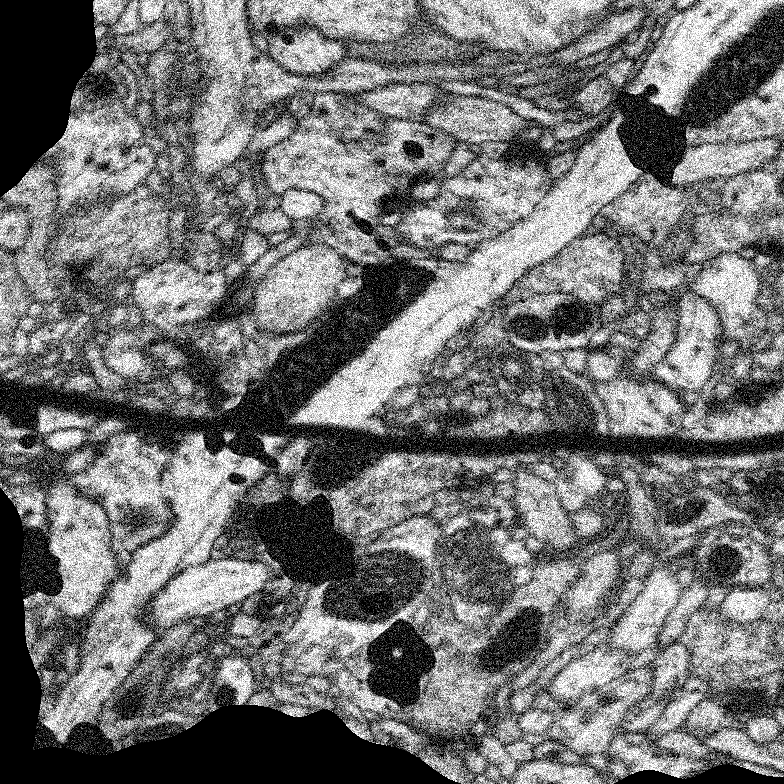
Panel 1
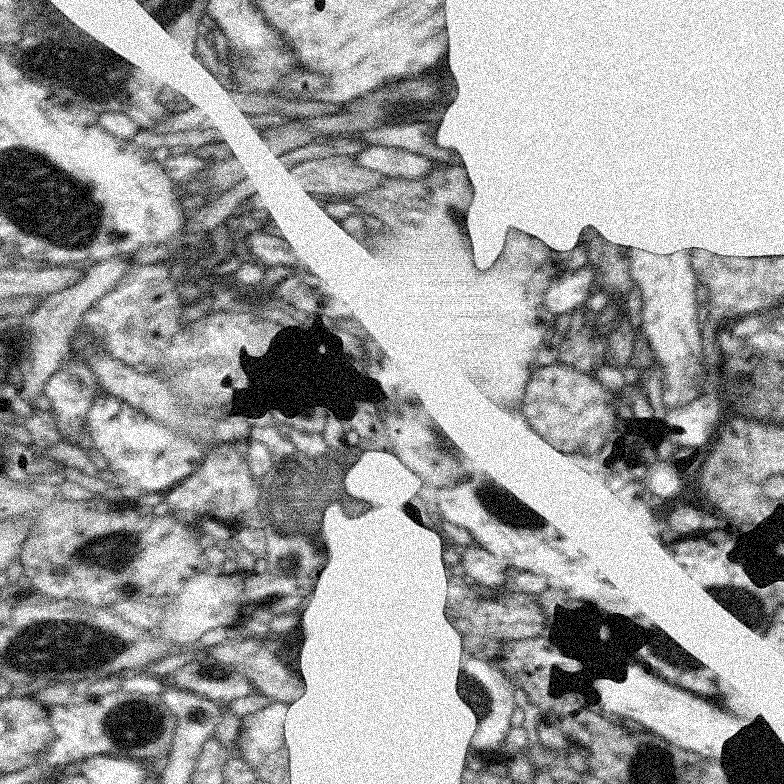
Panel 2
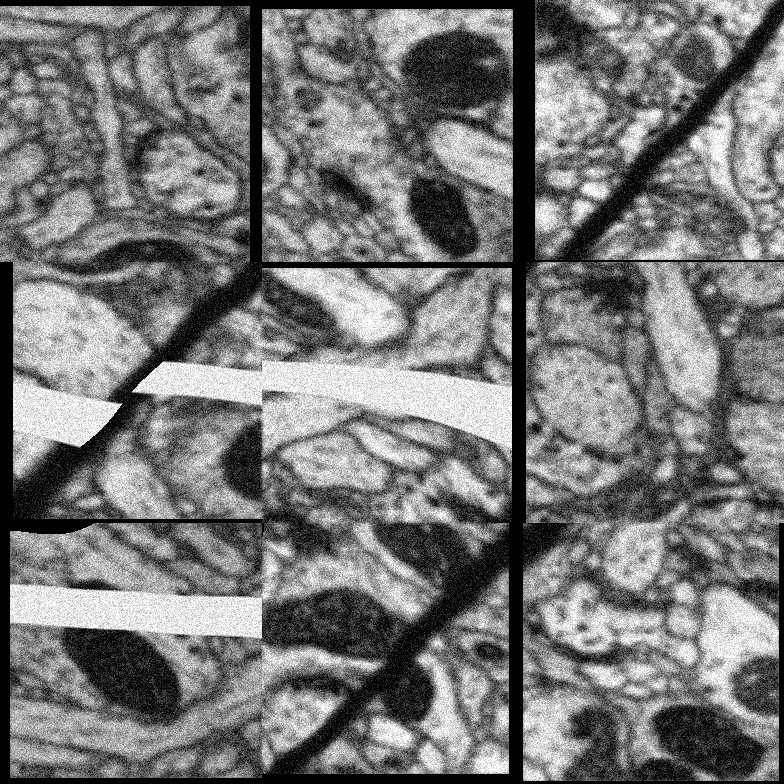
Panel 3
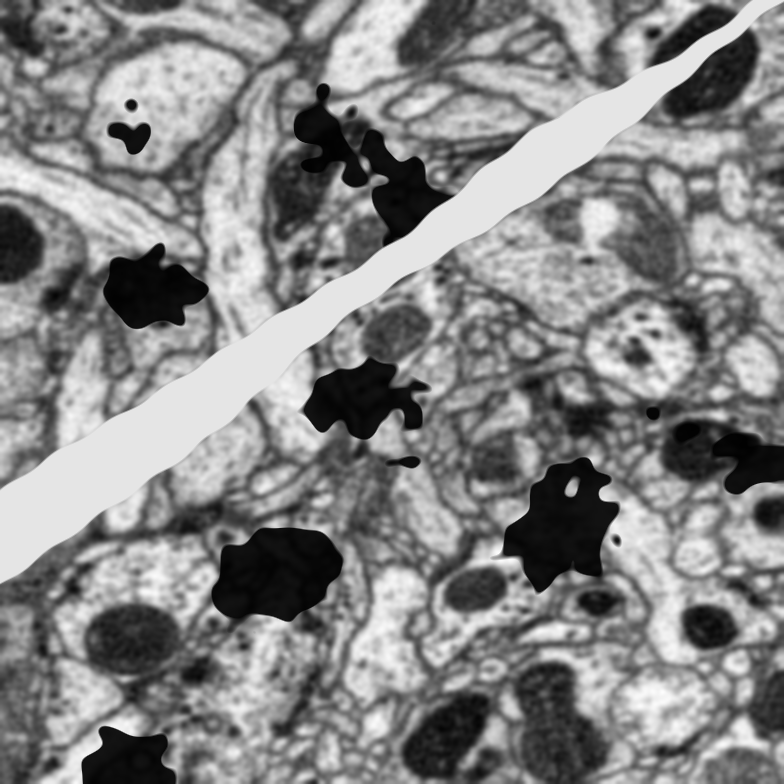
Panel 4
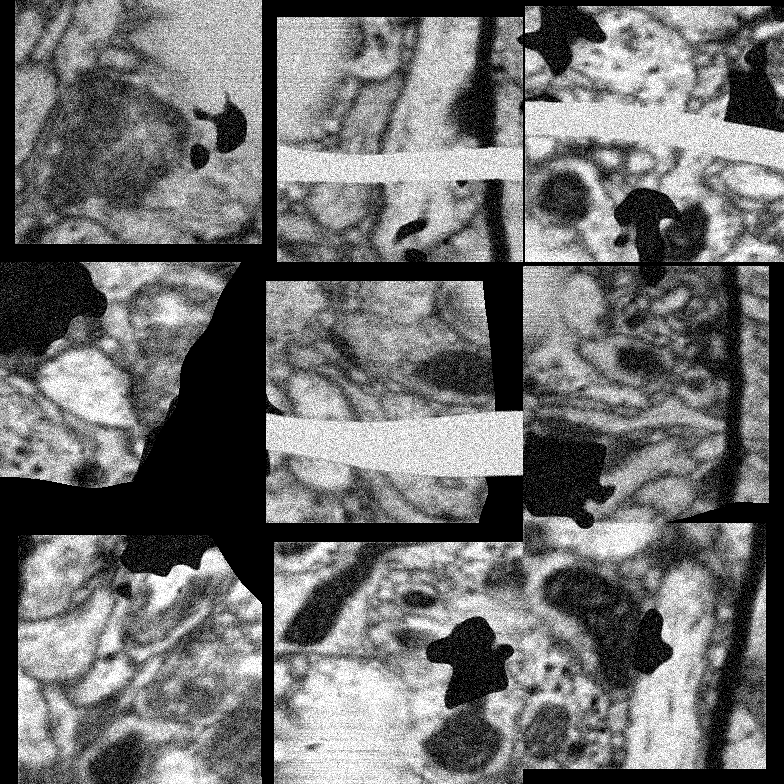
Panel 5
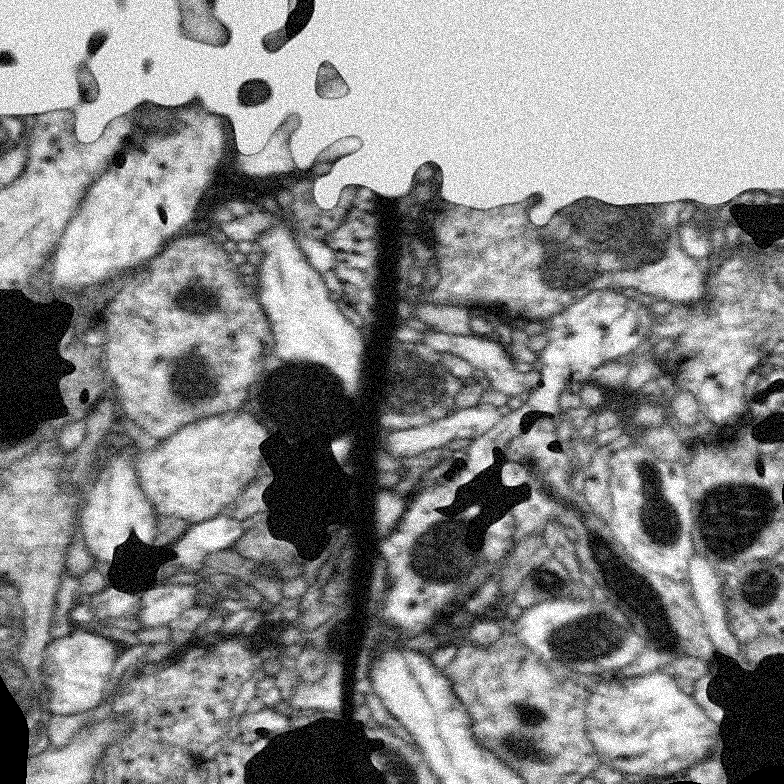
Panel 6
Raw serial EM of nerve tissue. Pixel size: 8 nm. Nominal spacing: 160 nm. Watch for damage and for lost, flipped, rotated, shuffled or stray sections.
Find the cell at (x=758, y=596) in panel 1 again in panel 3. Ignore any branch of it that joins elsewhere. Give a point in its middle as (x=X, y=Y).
(x=387, y=731)

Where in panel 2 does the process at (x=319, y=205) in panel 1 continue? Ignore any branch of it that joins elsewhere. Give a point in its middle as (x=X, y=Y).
(x=567, y=293)

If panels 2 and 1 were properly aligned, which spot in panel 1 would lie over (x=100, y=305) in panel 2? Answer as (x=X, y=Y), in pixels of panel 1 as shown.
(x=679, y=195)

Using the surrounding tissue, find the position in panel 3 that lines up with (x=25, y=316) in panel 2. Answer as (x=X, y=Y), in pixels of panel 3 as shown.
(x=116, y=64)

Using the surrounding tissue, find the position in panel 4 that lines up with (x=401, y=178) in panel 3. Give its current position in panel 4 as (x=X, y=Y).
(x=223, y=728)

